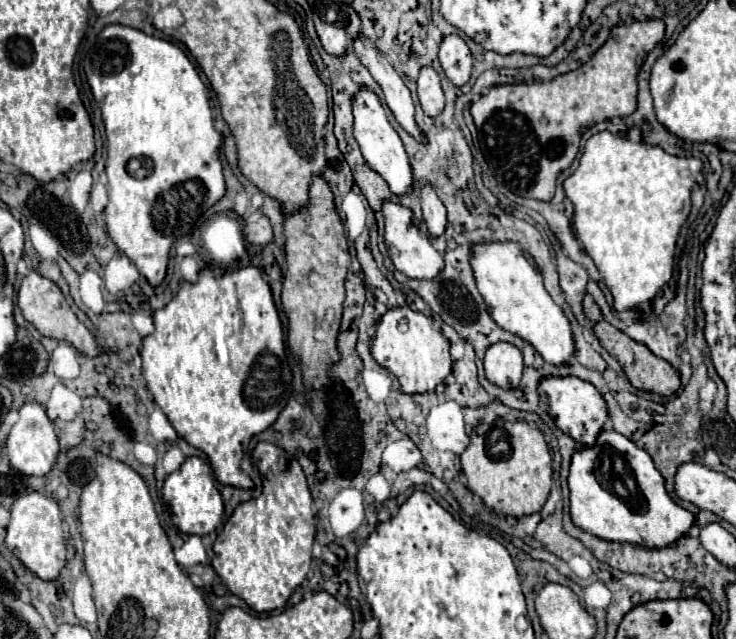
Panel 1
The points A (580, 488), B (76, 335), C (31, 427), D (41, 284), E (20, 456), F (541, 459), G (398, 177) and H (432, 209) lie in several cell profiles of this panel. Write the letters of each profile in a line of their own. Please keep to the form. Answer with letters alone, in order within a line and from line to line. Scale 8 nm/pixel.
A
B D
C E
F
G
H

